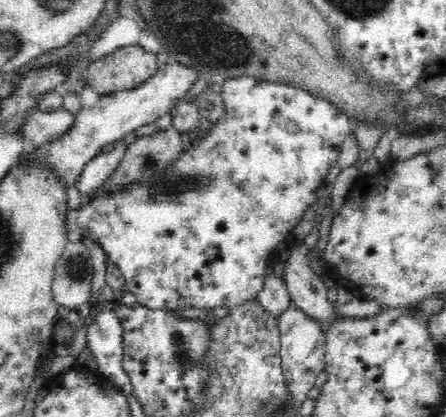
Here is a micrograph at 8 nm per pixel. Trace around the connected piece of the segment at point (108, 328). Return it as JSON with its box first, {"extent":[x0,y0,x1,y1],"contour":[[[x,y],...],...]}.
{"extent":[86,309,134,396],"contour":[[[111,309],[102,310],[87,330],[86,346],[97,362],[95,371],[109,379],[125,396],[129,396],[134,394],[134,390],[122,365],[123,333],[117,314]]]}

